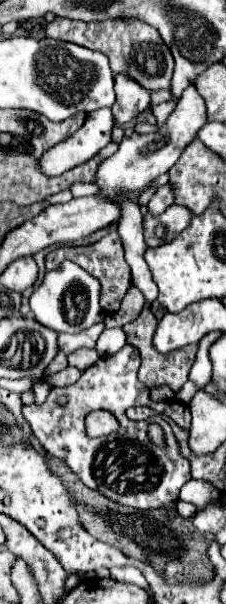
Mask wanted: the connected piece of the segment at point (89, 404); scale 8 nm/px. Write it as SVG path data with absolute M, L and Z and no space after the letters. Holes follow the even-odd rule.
M125 345L115 355L101 357L93 367L89 367L75 385L55 387L47 401L41 405L25 405L23 415L33 429L35 439L41 443L45 453L63 461L85 485L93 487L101 495L121 505L133 507L137 511L151 511L165 503L179 499L181 487L191 479L191 465L181 455L177 437L171 425L161 425L167 439L167 449L161 451L153 447L147 439L147 421L133 421L125 415L129 407L151 405L153 411L169 415L177 423L191 423L191 413L187 405L177 401L155 403L149 397L149 389L137 379L139 351L133 345ZM65 397L67 403L59 405L57 399ZM93 409L109 409L121 421L119 433L91 439L85 433L85 415Z

